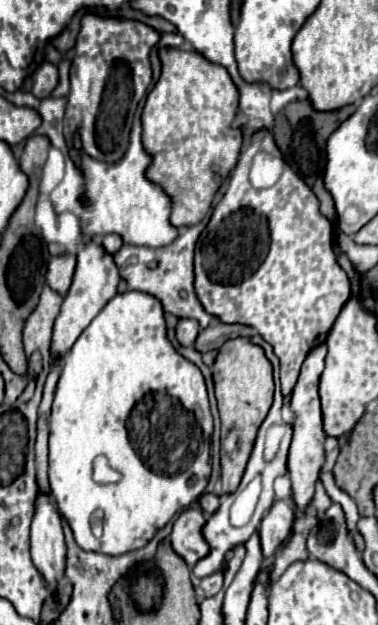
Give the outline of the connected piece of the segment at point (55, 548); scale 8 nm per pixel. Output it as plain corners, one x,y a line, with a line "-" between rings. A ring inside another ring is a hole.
41,491
35,501
35,515
31,523
31,557
49,585
55,585
57,579
63,577
65,539
61,515
53,497

